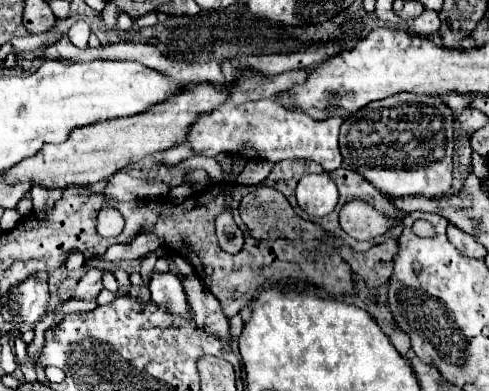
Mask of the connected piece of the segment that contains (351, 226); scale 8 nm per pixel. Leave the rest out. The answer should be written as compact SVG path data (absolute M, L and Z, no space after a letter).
M351 202L343 206L339 214L339 222L341 228L355 240L371 240L387 232L391 226L381 212L373 210L365 202Z

